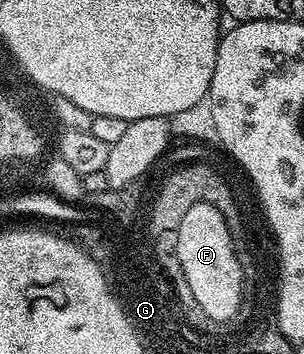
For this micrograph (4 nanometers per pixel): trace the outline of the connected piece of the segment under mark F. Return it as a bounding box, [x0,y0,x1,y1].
[173,202,238,318]

